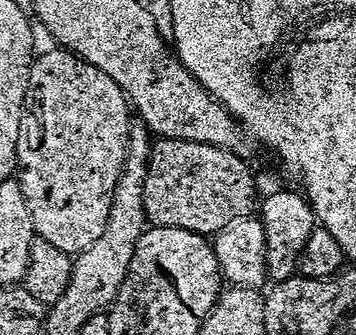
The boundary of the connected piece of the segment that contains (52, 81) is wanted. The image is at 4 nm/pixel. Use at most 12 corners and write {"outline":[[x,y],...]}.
{"outline":[[72,51],[37,54],[33,232],[75,257],[106,229],[130,104]]}

